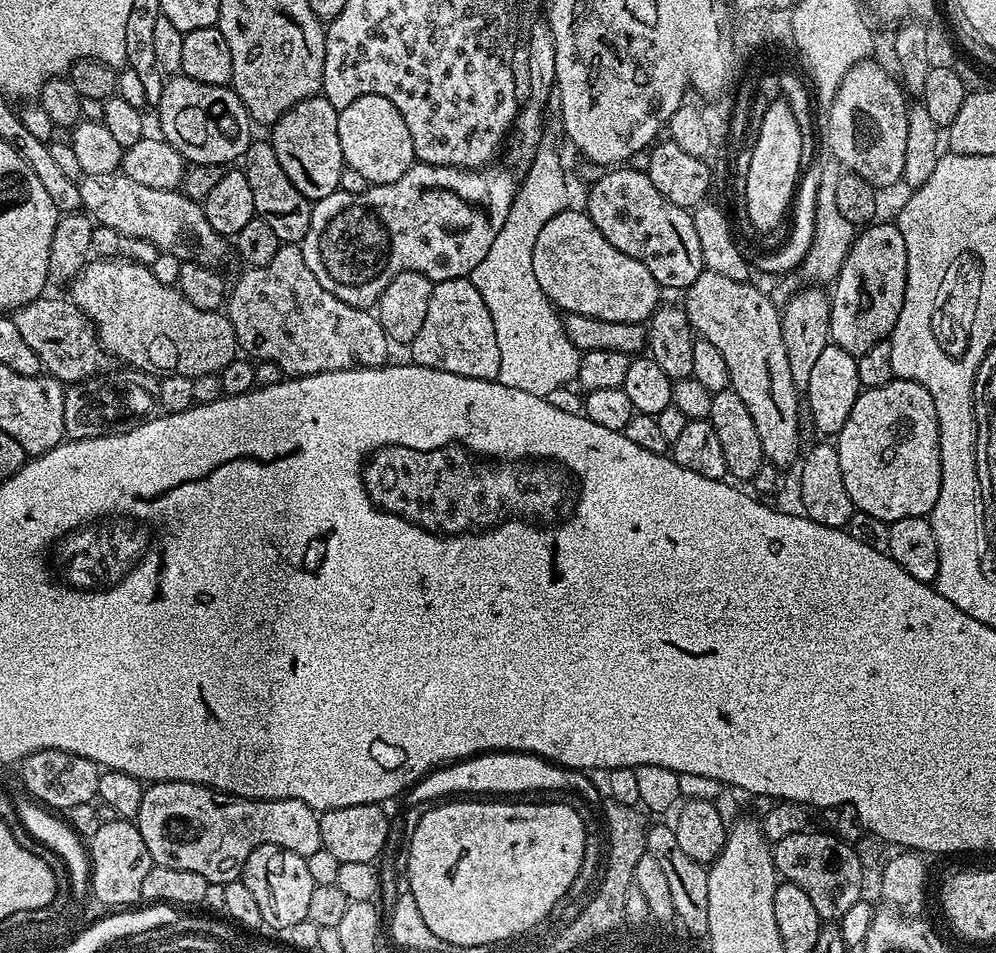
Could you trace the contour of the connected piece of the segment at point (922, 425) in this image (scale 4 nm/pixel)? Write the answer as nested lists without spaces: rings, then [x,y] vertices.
[[[893,378],[886,386],[863,389],[834,443],[842,466],[842,482],[846,482],[846,494],[850,494],[855,511],[889,522],[931,513],[942,482],[940,423],[931,394],[918,381]]]

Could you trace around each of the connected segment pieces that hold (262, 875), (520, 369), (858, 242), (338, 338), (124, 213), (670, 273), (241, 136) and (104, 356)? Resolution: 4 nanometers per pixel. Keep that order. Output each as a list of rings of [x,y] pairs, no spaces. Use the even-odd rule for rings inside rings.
[[[263,844],[252,851],[250,858],[246,858],[242,879],[254,902],[258,902],[258,914],[262,914],[267,927],[287,930],[308,919],[306,910],[316,889],[314,878],[310,878],[308,857],[294,854],[294,850],[286,850],[282,846]]]
[[[548,138],[541,139],[540,145],[531,156],[532,165],[528,168],[528,177],[519,181],[516,199],[510,206],[510,214],[506,214],[506,222],[502,230],[498,230],[498,238],[494,238],[486,258],[482,258],[478,266],[474,266],[470,279],[478,294],[482,294],[482,302],[486,302],[486,310],[490,310],[490,318],[494,322],[494,334],[498,334],[499,383],[514,390],[522,390],[526,394],[546,398],[550,390],[558,390],[558,386],[571,385],[575,381],[582,353],[564,333],[557,309],[542,290],[542,286],[538,286],[538,278],[534,278],[534,242],[538,242],[538,233],[542,231],[542,226],[546,226],[546,222],[550,222],[554,214],[569,207],[568,180],[564,177],[560,156]]]
[[[873,223],[865,227],[864,232],[855,237],[852,247],[839,267],[840,278],[836,282],[836,293],[832,292],[831,301],[831,335],[833,345],[858,357],[870,346],[874,346],[880,340],[891,337],[894,326],[898,322],[898,314],[902,314],[902,302],[906,294],[906,278],[908,277],[908,259],[906,258],[906,242],[903,234],[895,223]]]
[[[284,244],[274,254],[270,266],[241,271],[236,285],[226,296],[226,315],[236,335],[237,345],[257,361],[269,360],[281,367],[288,378],[317,376],[323,372],[349,372],[352,368],[378,368],[385,363],[390,341],[379,319],[371,311],[342,302],[310,274],[303,251],[297,245]]]
[[[116,172],[97,176],[85,175],[80,180],[78,187],[83,211],[101,228],[118,230],[127,236],[150,242],[161,253],[169,252],[176,255],[181,262],[216,266],[224,256],[225,237],[219,236],[214,230],[214,226],[210,226],[210,222],[206,222],[203,207],[197,201],[186,196],[183,191],[150,190],[150,186],[138,186],[138,182],[130,182],[130,178]]]
[[[628,166],[608,170],[613,172],[605,171],[588,188],[588,217],[614,247],[622,250],[622,254],[650,269],[657,284],[665,289],[686,290],[694,278],[705,271],[692,212],[674,206],[674,202],[666,202],[666,198],[654,190],[654,182],[650,182],[647,171],[624,167]]]
[[[177,75],[165,83],[164,90],[160,93],[158,111],[160,111],[160,128],[164,131],[161,132],[163,139],[178,149],[184,155],[185,161],[193,165],[210,163],[231,165],[231,160],[239,161],[243,157],[248,145],[254,139],[252,133],[254,124],[244,108],[244,103],[238,99],[231,87],[223,84],[203,84],[194,82],[189,76]]]
[[[41,298],[23,304],[11,313],[10,319],[18,326],[22,339],[38,354],[43,371],[65,385],[79,384],[97,375],[108,364],[109,353],[102,347],[96,326],[72,303],[71,299],[47,300]]]

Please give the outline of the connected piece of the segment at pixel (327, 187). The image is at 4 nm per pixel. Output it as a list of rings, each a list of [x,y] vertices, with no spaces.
[[[322,94],[305,96],[292,108],[286,110],[275,124],[271,125],[270,143],[274,154],[278,154],[278,162],[282,162],[282,170],[286,170],[286,178],[298,186],[298,190],[307,200],[318,201],[334,194],[340,187],[340,175],[344,169],[344,155],[338,138],[338,110]]]

